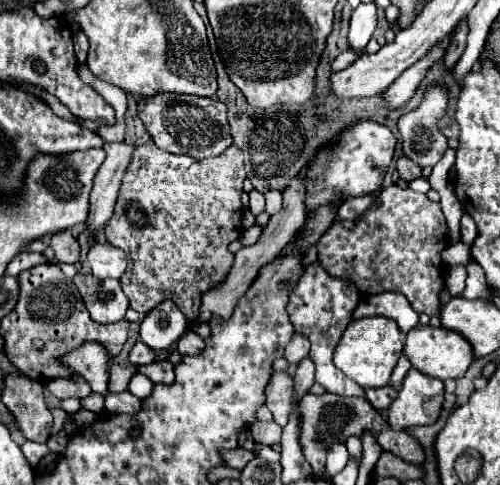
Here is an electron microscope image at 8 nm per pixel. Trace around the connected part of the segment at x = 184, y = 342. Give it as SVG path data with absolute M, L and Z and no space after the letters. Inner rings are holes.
M186 331L186 333L180 337L180 341L178 341L178 353L180 353L182 357L186 357L186 355L194 357L194 355L200 355L202 351L204 351L204 339L202 339L200 335Z

